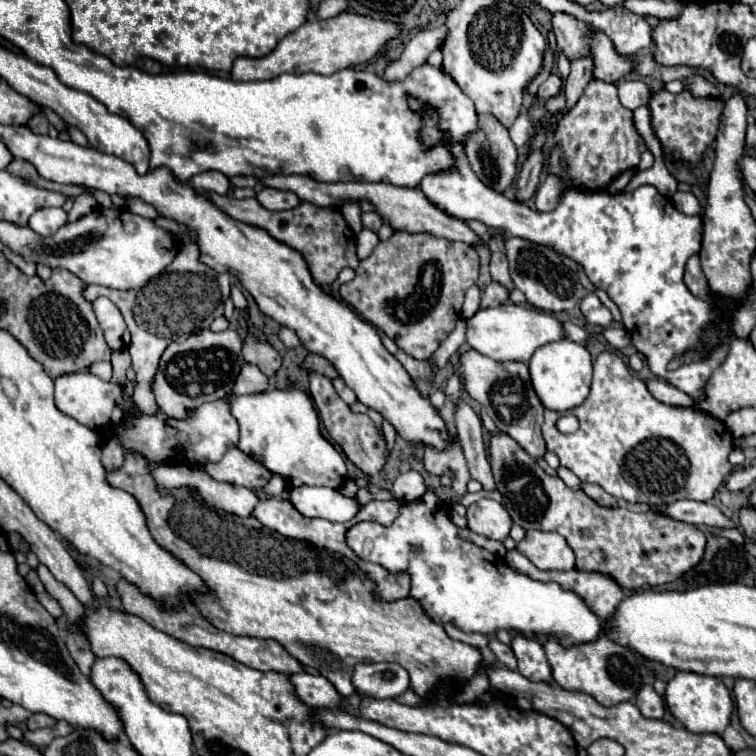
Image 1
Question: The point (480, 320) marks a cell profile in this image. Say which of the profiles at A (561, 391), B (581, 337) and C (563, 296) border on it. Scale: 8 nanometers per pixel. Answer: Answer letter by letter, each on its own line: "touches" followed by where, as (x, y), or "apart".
A: touches (544, 344)
B: touches (564, 329)
C: touches (542, 310)

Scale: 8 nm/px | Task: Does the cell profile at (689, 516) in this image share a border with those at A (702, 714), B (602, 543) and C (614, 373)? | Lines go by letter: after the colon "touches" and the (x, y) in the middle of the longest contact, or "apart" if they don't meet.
A: apart
B: touches (679, 520)
C: touches (689, 499)

